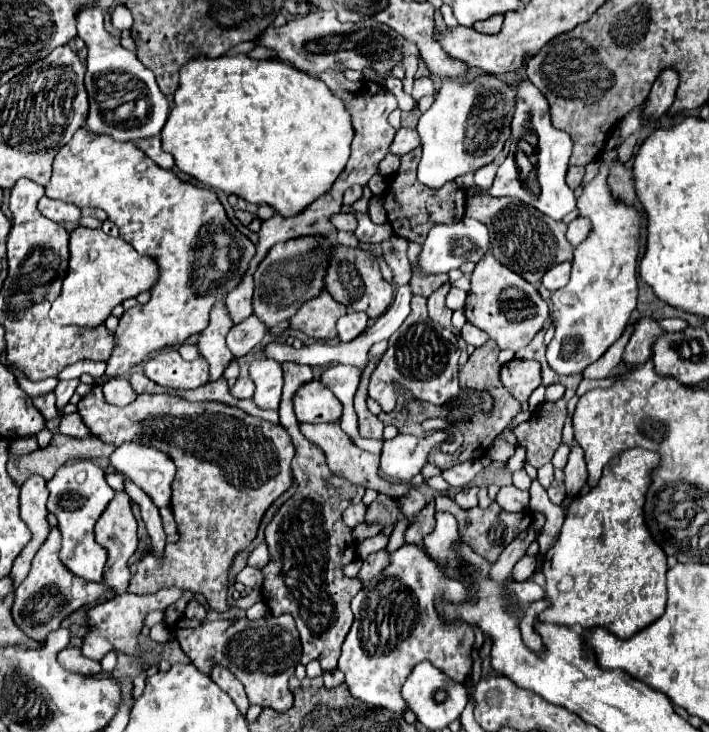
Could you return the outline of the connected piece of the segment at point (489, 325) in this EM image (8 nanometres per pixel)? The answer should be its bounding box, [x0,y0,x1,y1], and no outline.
[464,251,550,351]

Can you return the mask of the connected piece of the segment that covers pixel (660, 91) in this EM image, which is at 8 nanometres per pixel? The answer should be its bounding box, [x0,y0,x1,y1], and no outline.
[644,67,680,117]

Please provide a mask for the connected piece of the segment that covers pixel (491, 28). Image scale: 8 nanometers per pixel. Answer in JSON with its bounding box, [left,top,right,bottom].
[474,15,504,33]

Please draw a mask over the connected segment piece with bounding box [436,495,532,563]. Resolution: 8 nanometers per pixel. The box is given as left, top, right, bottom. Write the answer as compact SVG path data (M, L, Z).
M438 495L436 497L436 509L438 511L448 511L452 513L456 519L458 519L458 525L460 525L460 535L462 535L462 541L468 543L472 547L472 551L476 551L480 557L484 557L486 561L490 563L496 563L496 559L500 557L500 553L504 551L504 547L516 539L522 531L528 529L528 525L532 523L532 513L530 511L518 511L518 513L508 513L504 511L498 503L492 503L488 509L480 509L480 507L474 507L474 509L460 509L454 499L446 497L446 495Z

